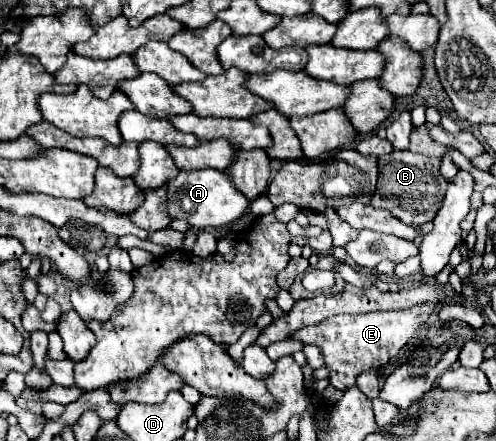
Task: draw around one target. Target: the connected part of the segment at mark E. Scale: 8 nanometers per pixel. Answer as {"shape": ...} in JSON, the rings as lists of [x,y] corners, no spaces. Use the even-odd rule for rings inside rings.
{"shape":[[[414,306],[410,310],[390,310],[390,312],[370,312],[370,314],[340,314],[328,318],[314,326],[304,326],[296,330],[290,338],[302,344],[318,346],[324,356],[325,366],[330,371],[329,382],[340,390],[348,390],[356,384],[356,376],[370,368],[382,368],[394,358],[400,348],[412,338],[420,324],[428,320],[434,306]]]}

